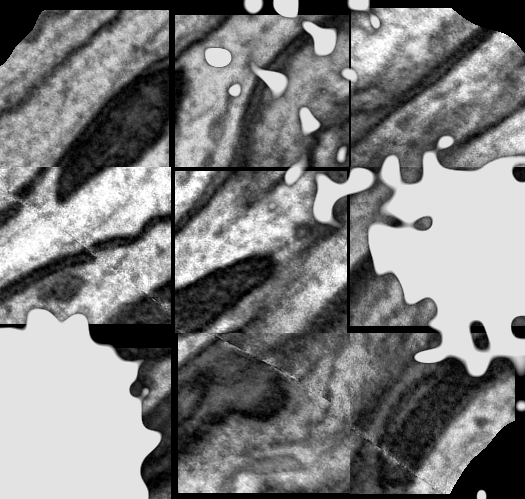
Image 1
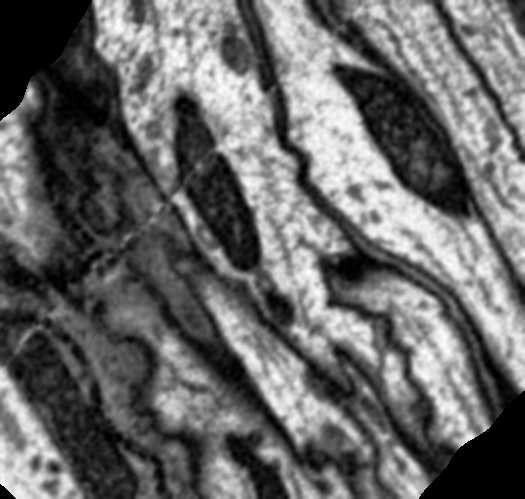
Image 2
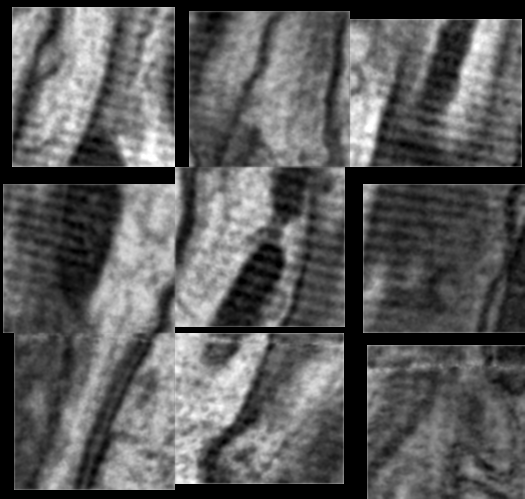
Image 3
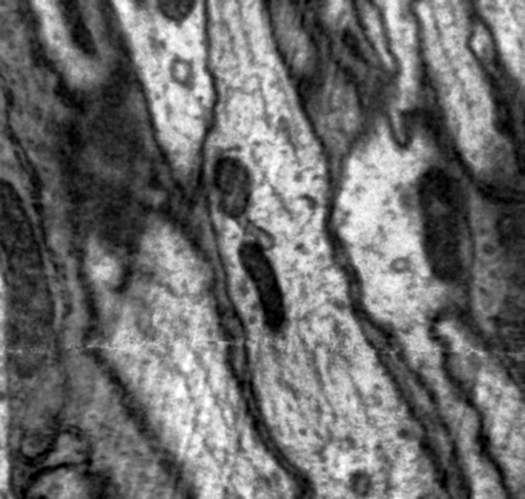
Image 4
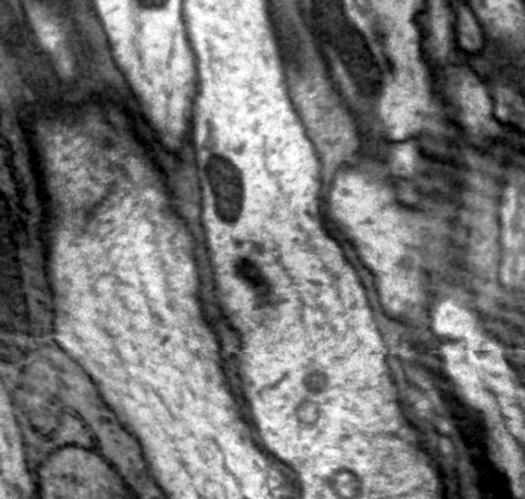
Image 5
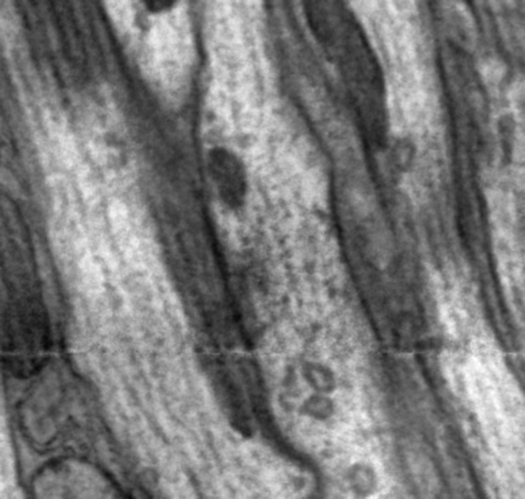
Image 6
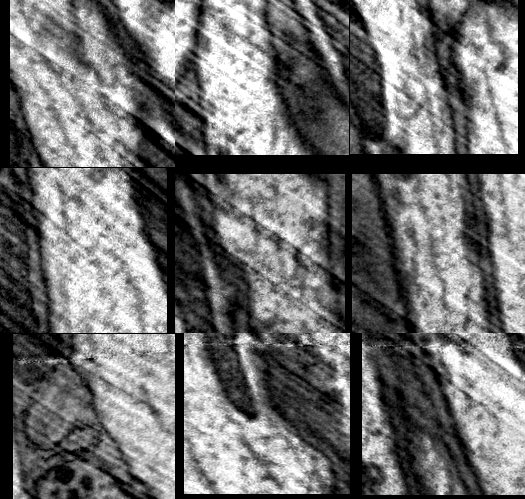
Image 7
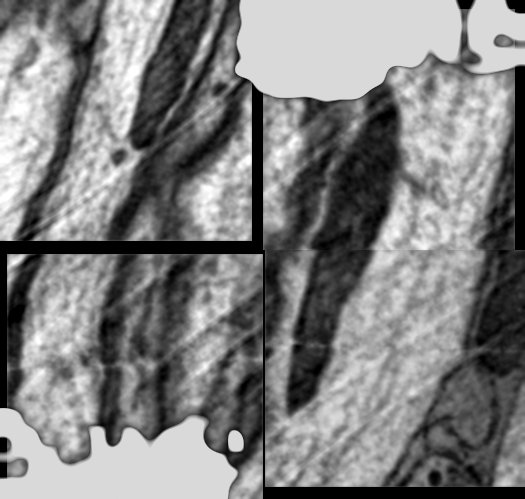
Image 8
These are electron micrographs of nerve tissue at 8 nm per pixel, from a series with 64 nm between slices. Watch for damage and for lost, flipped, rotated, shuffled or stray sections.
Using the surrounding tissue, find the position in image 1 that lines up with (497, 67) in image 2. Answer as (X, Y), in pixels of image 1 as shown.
(40, 62)

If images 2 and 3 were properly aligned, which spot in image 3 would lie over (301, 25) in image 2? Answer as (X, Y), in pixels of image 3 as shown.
(85, 365)

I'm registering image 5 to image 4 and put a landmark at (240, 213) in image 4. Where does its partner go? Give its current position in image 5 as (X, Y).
(232, 220)

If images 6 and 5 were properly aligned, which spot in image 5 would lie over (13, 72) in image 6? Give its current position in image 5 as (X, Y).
(11, 70)

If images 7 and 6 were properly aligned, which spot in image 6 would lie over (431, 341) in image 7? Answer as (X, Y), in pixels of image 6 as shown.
(425, 348)

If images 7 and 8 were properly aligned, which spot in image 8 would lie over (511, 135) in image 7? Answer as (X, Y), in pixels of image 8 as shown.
(12, 142)

